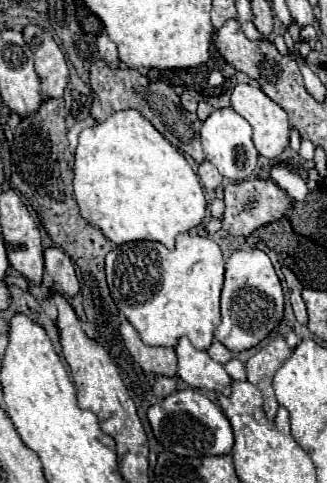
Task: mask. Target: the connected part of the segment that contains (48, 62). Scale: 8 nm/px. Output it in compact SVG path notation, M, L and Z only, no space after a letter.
M27 25L23 31L23 37L35 57L35 71L41 79L43 99L63 97L63 89L69 83L69 69L51 33L47 33L37 25Z

